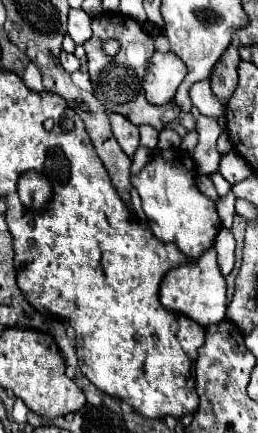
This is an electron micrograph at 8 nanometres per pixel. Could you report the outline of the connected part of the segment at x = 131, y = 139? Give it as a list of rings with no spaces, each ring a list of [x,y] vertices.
[[[118,113],[110,115],[110,125],[112,125],[112,133],[114,133],[116,141],[120,143],[120,147],[124,149],[124,153],[128,157],[132,157],[134,151],[138,149],[138,145],[140,145],[138,127],[132,125],[124,115],[118,115]]]

